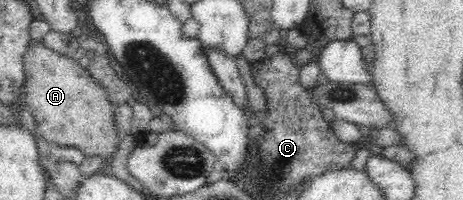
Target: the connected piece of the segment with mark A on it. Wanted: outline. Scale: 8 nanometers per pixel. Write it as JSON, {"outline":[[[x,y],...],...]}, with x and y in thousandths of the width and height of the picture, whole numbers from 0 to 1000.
{"outline":[[[67,200],[48,280],[54,510],[73,575],[84,670],[112,725],[162,730],[184,780],[220,780],[231,810],[263,680],[246,635],[244,535],[220,425],[177,340],[166,290],[117,255],[86,200]]]}

